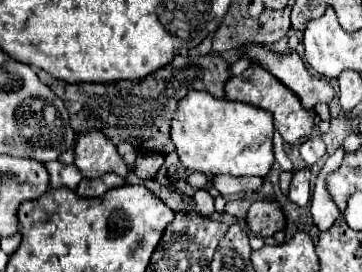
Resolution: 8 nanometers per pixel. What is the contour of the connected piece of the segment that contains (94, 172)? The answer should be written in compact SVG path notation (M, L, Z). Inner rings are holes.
M98 131L82 133L76 139L76 161L74 165L86 179L98 179L106 173L116 173L126 179L128 167L118 155L114 143L104 139Z

